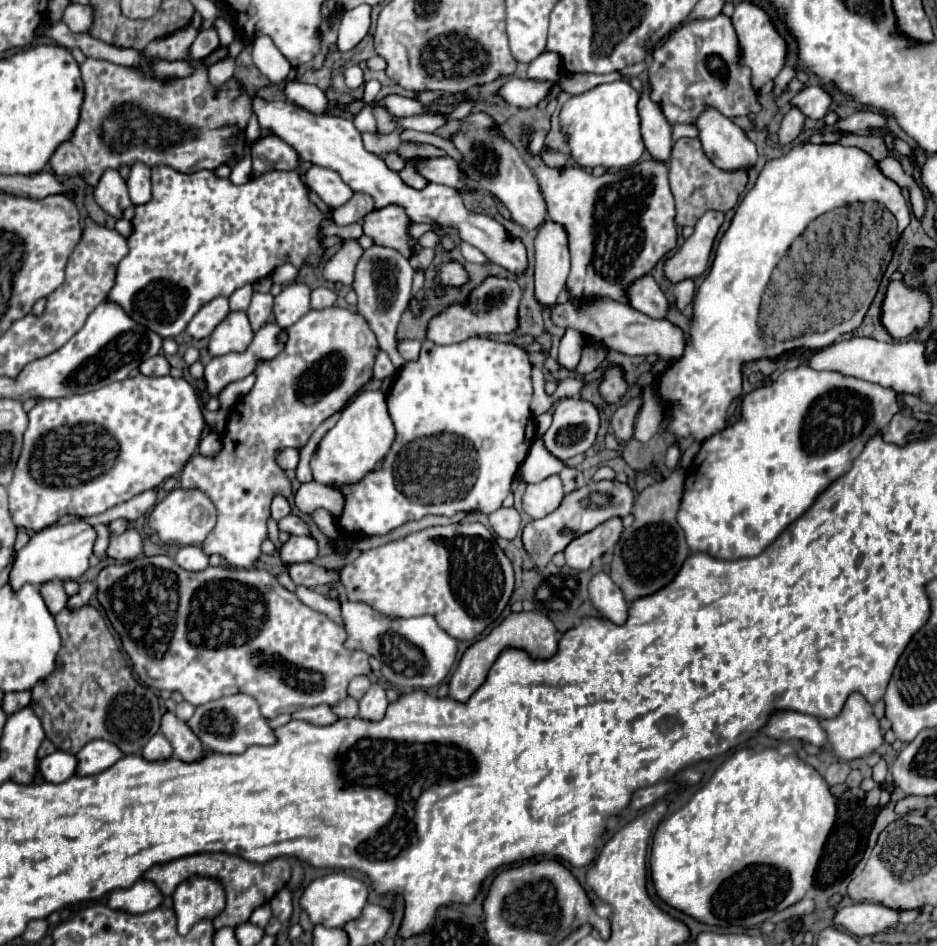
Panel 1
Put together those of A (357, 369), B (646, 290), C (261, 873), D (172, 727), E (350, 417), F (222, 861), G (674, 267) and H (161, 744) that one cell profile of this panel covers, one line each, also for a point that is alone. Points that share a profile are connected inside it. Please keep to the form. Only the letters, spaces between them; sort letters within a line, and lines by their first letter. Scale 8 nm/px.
A
B
C F
D
E
G
H

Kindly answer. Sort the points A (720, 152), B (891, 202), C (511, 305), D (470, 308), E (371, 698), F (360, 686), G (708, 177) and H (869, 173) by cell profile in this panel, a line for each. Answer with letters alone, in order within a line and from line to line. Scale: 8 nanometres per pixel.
A
B H
C D
E
F
G

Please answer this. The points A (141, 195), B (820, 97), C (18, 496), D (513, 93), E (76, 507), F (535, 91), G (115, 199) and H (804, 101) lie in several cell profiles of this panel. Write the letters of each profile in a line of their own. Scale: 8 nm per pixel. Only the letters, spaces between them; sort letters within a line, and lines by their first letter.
A
B H
C E
D F
G

